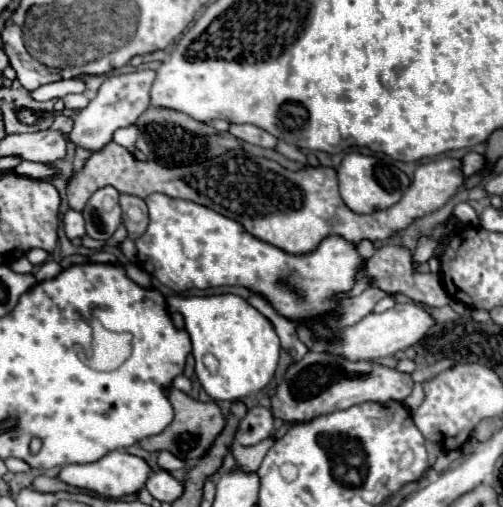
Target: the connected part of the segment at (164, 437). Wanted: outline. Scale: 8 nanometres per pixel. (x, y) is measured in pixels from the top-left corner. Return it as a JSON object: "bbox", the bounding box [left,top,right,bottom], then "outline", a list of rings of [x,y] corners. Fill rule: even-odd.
{"bbox":[139,388,225,462],"outline":[[[175,388],[169,390],[169,402],[171,402],[171,406],[175,410],[173,422],[161,434],[143,438],[139,444],[141,444],[141,448],[145,448],[149,452],[169,450],[169,452],[173,452],[179,458],[187,458],[187,460],[195,462],[209,450],[211,442],[223,430],[223,426],[225,426],[223,412],[221,412],[221,408],[215,402],[199,402],[199,400],[195,400],[195,398],[191,398],[185,392],[175,390]],[[209,418],[211,418],[211,436],[209,436]]]}

